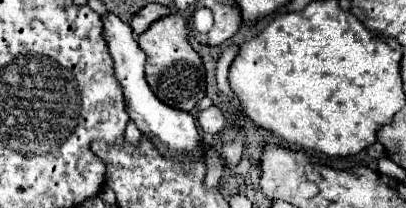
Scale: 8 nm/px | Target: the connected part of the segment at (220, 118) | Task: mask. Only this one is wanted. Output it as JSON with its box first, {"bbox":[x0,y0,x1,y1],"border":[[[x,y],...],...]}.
{"bbox":[197,105,227,137],"border":[[[215,105],[209,107],[209,109],[205,109],[205,111],[201,111],[199,117],[197,117],[197,123],[199,123],[199,127],[203,129],[203,133],[213,135],[213,137],[223,135],[225,129],[227,129],[225,113],[223,113],[219,107],[215,107]]]}

